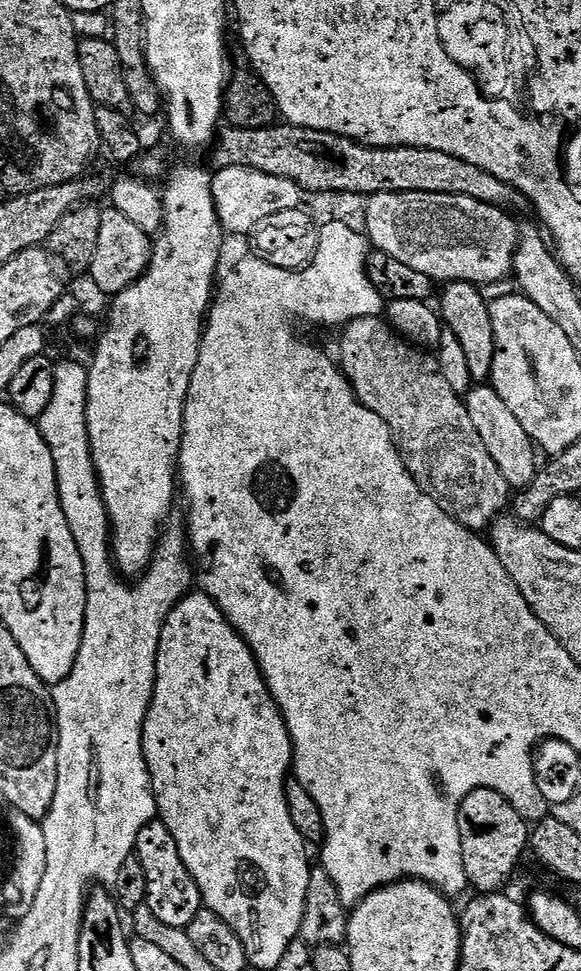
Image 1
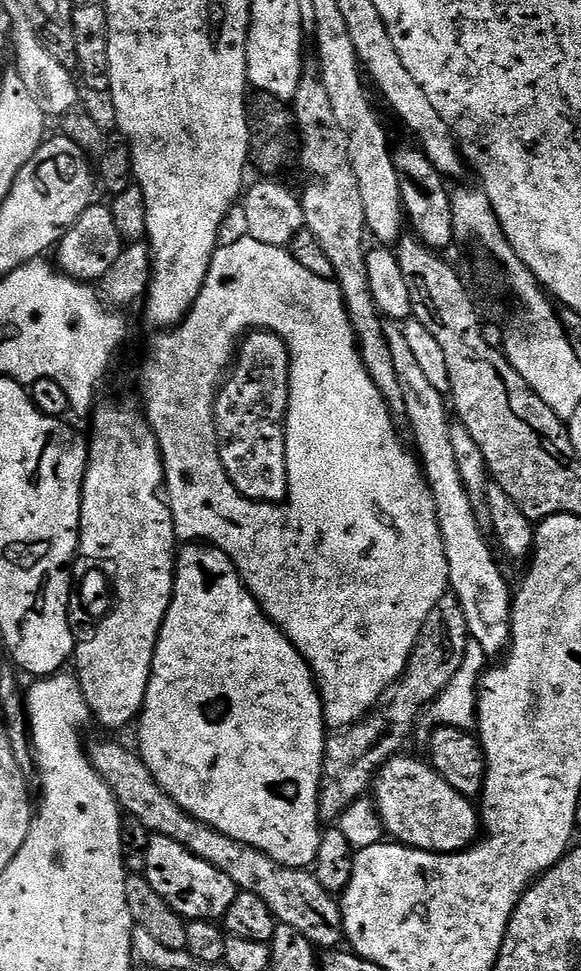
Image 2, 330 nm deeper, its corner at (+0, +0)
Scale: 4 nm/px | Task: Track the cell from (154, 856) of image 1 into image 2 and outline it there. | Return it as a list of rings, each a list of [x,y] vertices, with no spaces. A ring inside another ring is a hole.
[[[155,834],[148,837],[148,848],[142,854],[144,868],[142,874],[158,890],[158,894],[185,921],[211,920],[219,921],[230,910],[230,902],[234,902],[238,891],[236,884],[222,870],[210,866],[198,854],[186,850],[182,842],[174,842],[174,838],[166,838]]]

